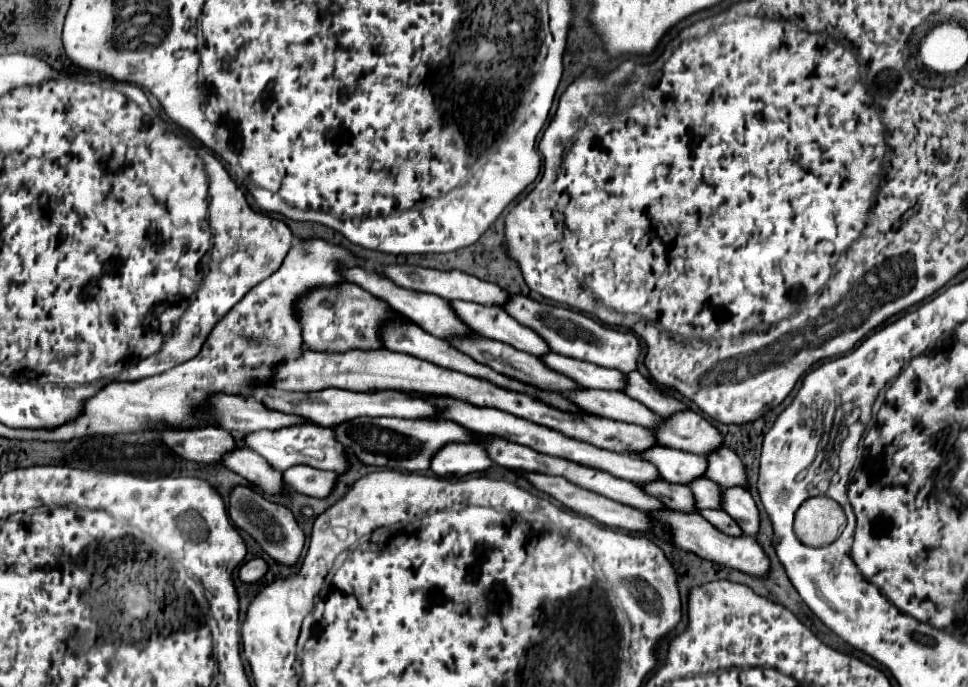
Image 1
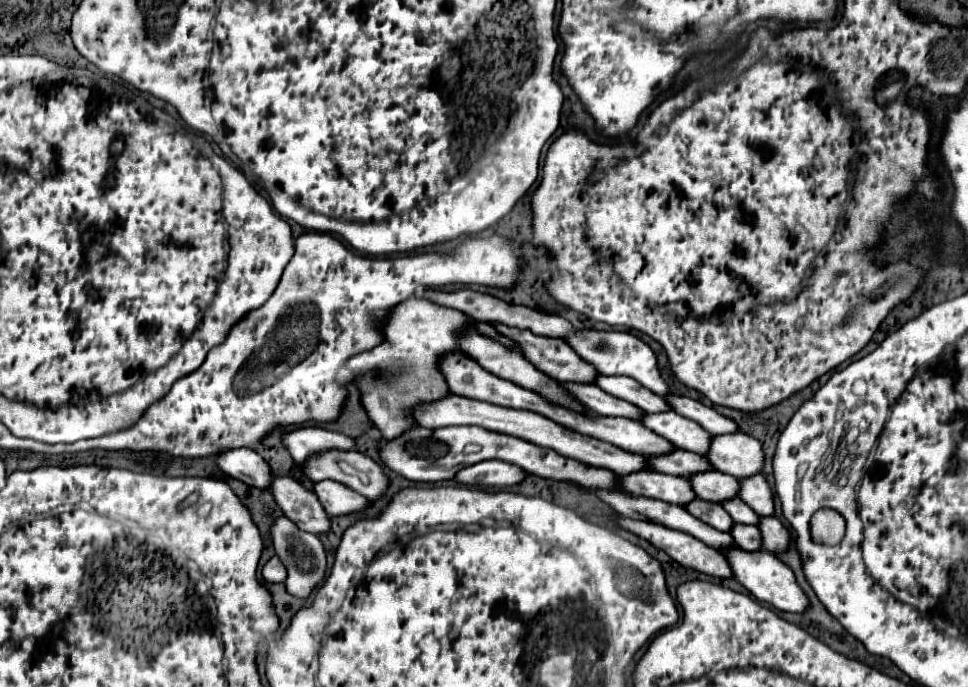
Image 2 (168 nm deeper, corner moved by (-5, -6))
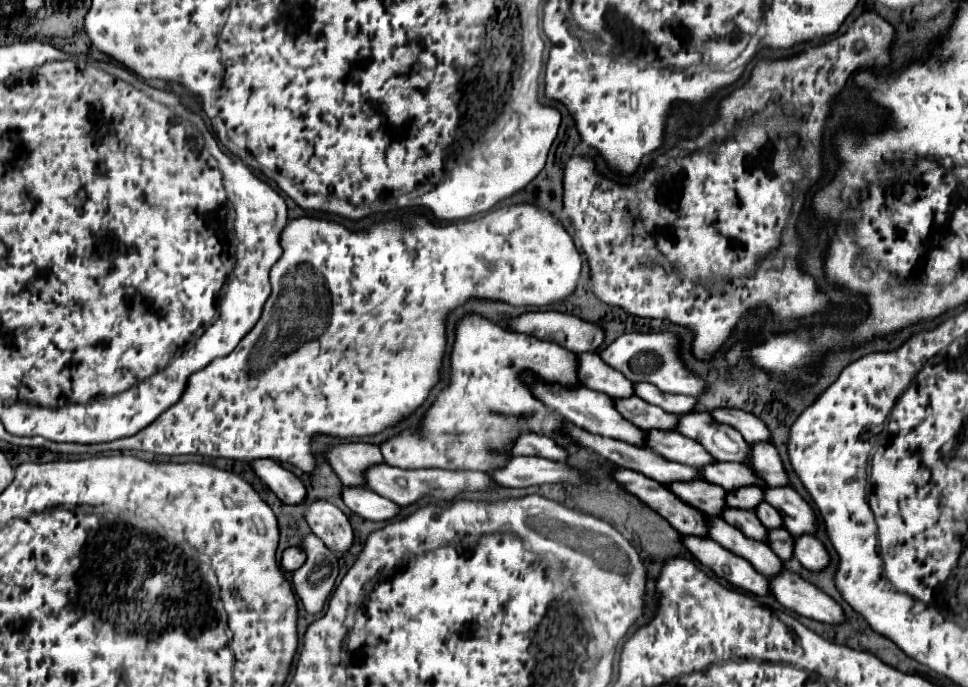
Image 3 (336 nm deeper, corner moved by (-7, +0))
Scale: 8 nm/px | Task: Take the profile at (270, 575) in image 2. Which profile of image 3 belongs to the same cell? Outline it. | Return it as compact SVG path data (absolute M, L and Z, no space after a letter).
M300 546L286 548L282 554L282 568L288 572L294 572L296 568L300 568L304 564L304 560L306 560L306 556L304 556L304 550Z

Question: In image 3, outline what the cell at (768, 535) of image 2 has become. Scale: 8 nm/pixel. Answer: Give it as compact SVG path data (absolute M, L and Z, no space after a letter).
M808 534L796 538L794 556L804 568L808 568L812 572L826 570L830 566L830 560L832 560L828 550L826 550L826 546L818 538L808 536Z

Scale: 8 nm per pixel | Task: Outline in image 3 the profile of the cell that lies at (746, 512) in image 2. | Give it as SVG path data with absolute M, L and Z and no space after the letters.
M768 502L760 504L756 508L756 516L762 520L762 524L766 528L782 528L782 520L780 520L780 512L776 512L776 508L772 508Z

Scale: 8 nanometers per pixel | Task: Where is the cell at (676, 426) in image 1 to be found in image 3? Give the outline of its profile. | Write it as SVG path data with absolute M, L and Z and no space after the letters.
M752 444L752 454L750 454L750 462L748 466L752 466L756 470L756 474L768 482L768 486L790 486L790 478L784 470L784 464L780 460L778 450L774 448L774 444Z

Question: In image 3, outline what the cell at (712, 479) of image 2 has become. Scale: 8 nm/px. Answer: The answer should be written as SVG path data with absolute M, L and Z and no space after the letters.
M744 486L744 488L740 488L740 490L728 492L726 502L728 502L728 506L732 506L732 508L752 510L752 508L756 508L756 504L764 502L764 492L762 492L762 488L758 488L758 486Z

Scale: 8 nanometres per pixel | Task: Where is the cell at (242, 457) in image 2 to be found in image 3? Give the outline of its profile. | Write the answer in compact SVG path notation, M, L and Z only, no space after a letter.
M256 460L256 462L252 462L252 468L284 504L304 502L306 488L304 488L302 480L296 478L292 472L284 470L278 462Z

